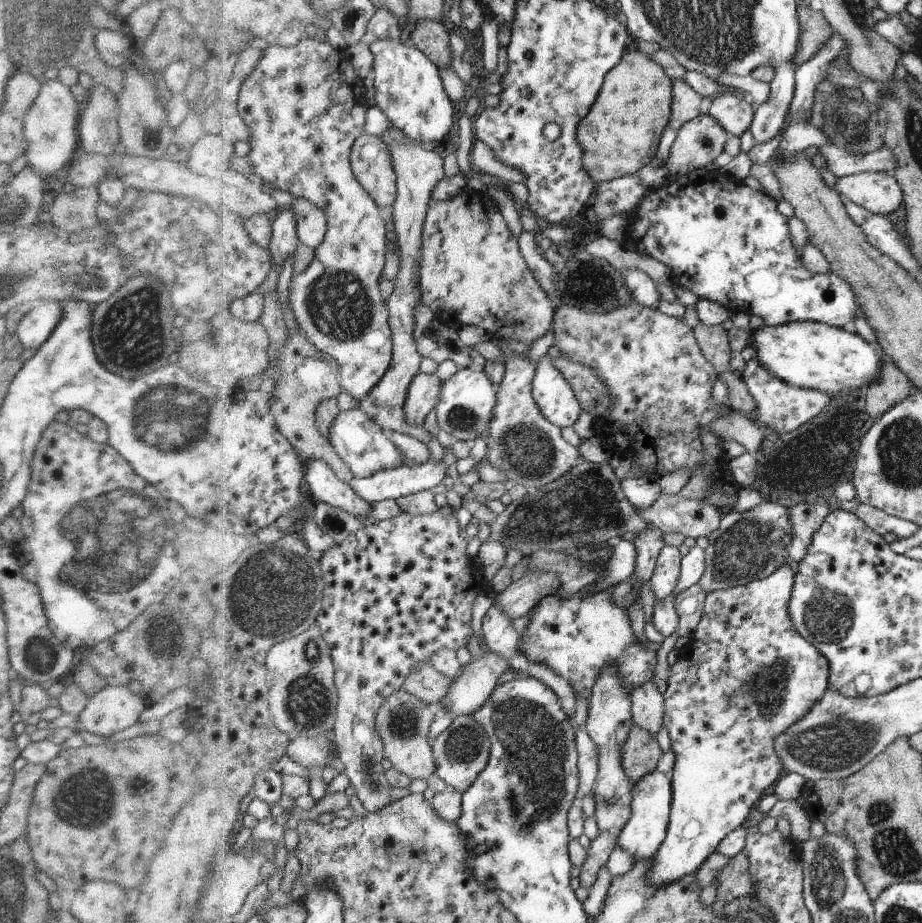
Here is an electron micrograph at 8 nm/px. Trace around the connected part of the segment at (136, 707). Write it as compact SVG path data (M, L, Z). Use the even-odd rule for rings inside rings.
M106 685L89 698L79 714L80 726L90 733L110 737L132 727L147 703L127 686Z

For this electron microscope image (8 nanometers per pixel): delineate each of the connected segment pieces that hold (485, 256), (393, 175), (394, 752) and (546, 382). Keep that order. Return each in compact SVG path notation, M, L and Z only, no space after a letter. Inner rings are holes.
M468 190L468 198L466 198L466 200L464 200L464 204L462 204L462 206L458 206L458 208L454 208L454 206L456 206L456 202L458 202L458 198L456 198L456 200L449 199L446 201L434 200L431 204L429 218L427 219L425 225L425 240L423 248L425 260L423 261L421 271L421 292L423 293L424 303L429 308L432 308L434 313L452 329L460 330L463 326L474 325L478 326L478 328L482 328L482 330L485 330L491 338L496 340L517 339L518 341L527 343L528 345L533 344L537 339L541 339L542 336L545 336L552 327L553 317L556 312L555 305L551 300L546 298L546 294L542 292L542 288L540 288L540 286L538 286L538 302L534 302L534 300L532 300L532 296L528 296L528 294L530 294L528 290L536 290L536 288L530 288L530 282L532 282L532 272L530 272L530 268L528 268L527 263L524 262L524 258L520 256L518 242L516 242L516 238L512 235L508 226L506 226L506 222L504 222L504 218L500 216L500 212L498 212L498 210L494 210L494 208L488 208L488 206L486 206L486 202L484 202L484 198L482 198L482 194L478 191L472 192L472 190ZM522 324L524 324L524 336L500 337L500 334L504 332L502 328L508 328L508 326L518 326L518 328L520 328Z
M365 133L354 146L352 160L356 177L381 209L395 207L399 198L399 177L386 140Z
M402 688L380 710L378 729L385 741L385 753L392 764L412 780L428 779L437 773L431 732L436 730L436 709Z
M548 354L541 357L536 366L533 396L541 414L559 428L574 427L582 409L570 384L554 367Z

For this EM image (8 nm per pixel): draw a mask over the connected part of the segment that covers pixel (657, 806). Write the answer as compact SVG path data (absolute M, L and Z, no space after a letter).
M652 772L631 788L632 815L621 831L617 846L633 855L635 860L652 859L665 843L673 807L673 778L670 774Z

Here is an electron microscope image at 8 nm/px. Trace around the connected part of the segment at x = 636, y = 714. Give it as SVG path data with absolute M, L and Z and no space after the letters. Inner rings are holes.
M648 680L629 692L632 721L648 733L657 734L664 726L665 700L660 688Z

